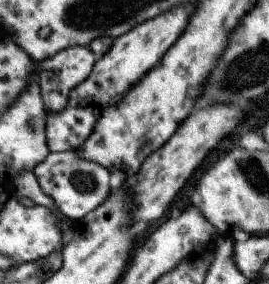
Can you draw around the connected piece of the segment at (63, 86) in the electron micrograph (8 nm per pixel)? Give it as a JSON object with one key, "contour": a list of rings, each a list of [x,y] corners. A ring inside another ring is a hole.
{"contour":[[[75,46],[38,65],[37,77],[49,114],[62,112],[68,106],[72,89],[92,75],[96,67],[93,53],[90,46]]]}

